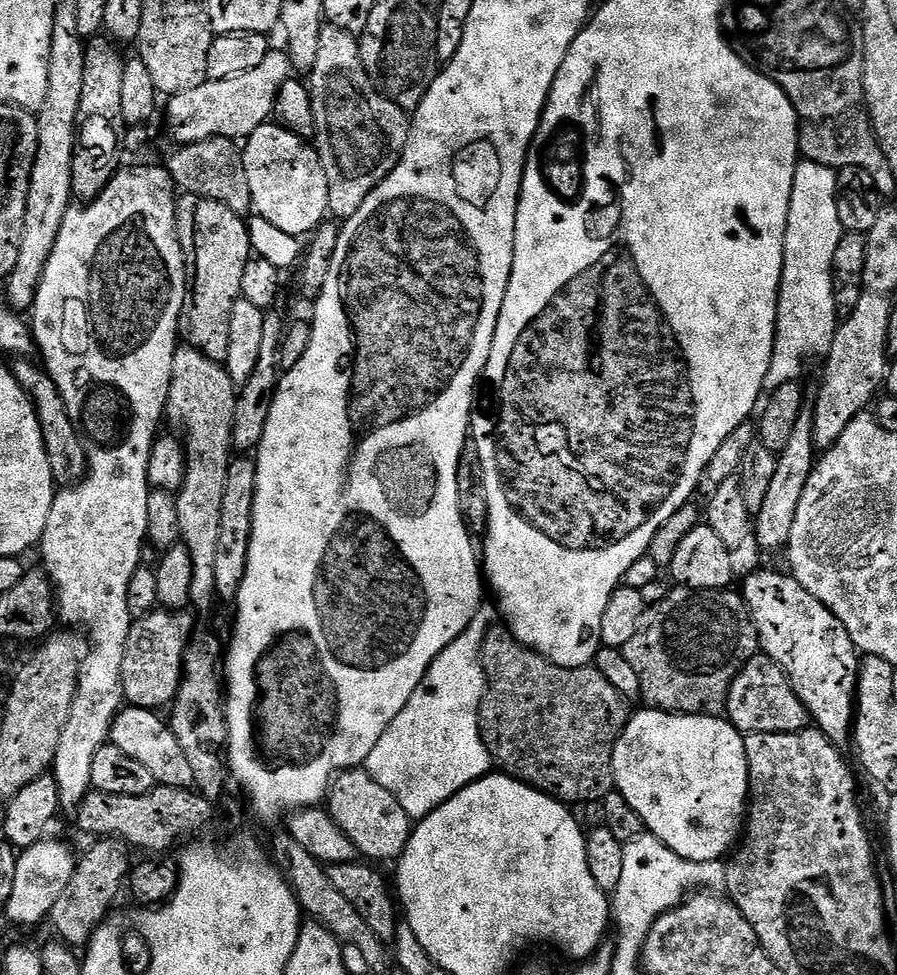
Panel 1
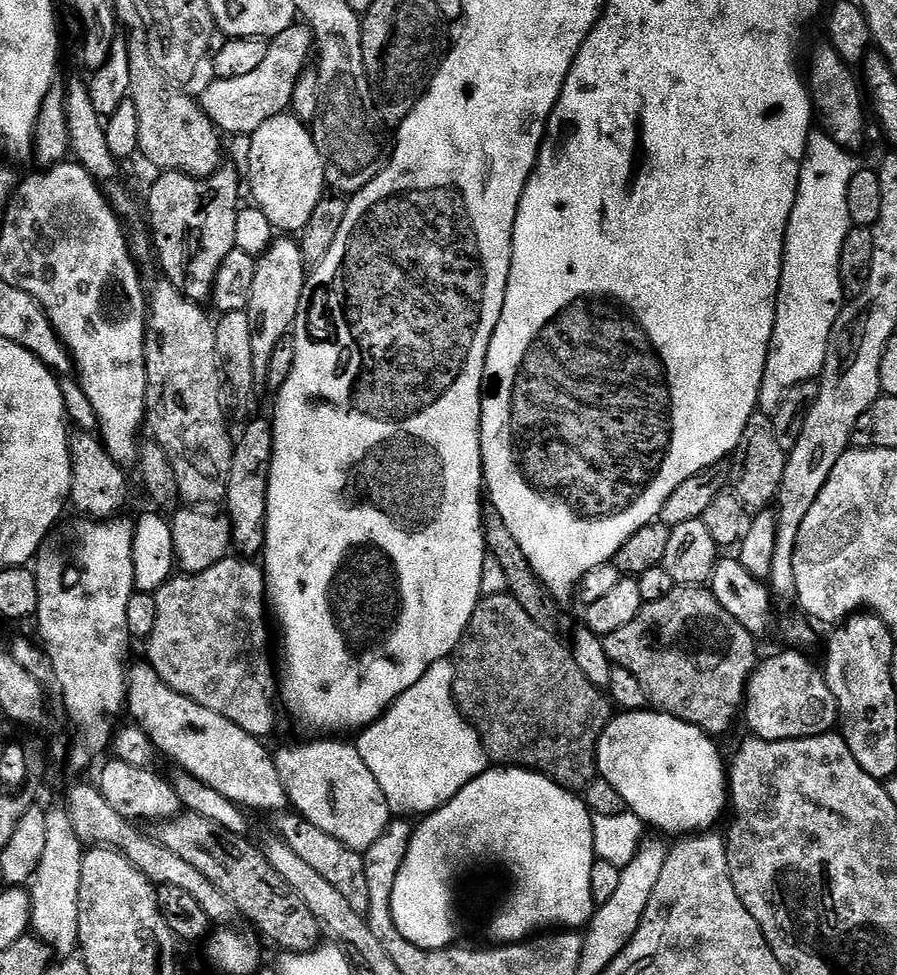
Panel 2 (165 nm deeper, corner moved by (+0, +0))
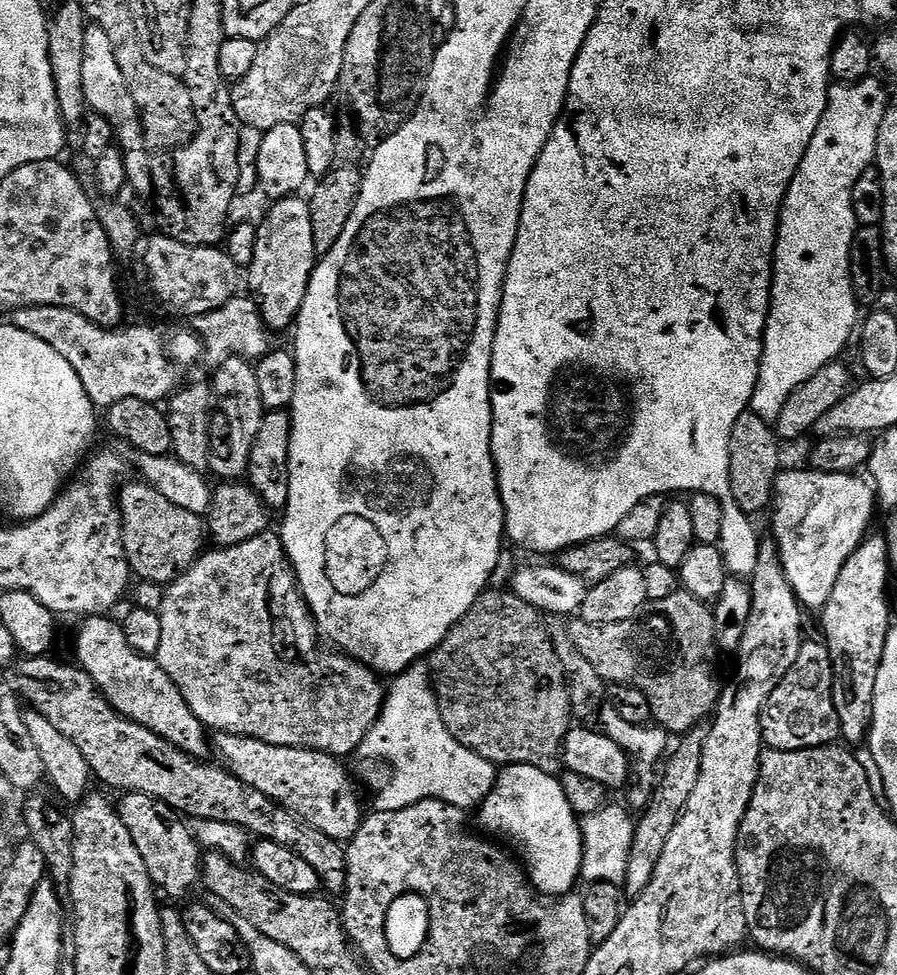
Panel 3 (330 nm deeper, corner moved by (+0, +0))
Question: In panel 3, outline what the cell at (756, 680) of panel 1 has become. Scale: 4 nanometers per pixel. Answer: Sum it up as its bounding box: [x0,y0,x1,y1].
[760,642,840,750]

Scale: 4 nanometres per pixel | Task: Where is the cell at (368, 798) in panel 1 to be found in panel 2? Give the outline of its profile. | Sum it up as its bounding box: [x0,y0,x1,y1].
[274,738,394,854]

